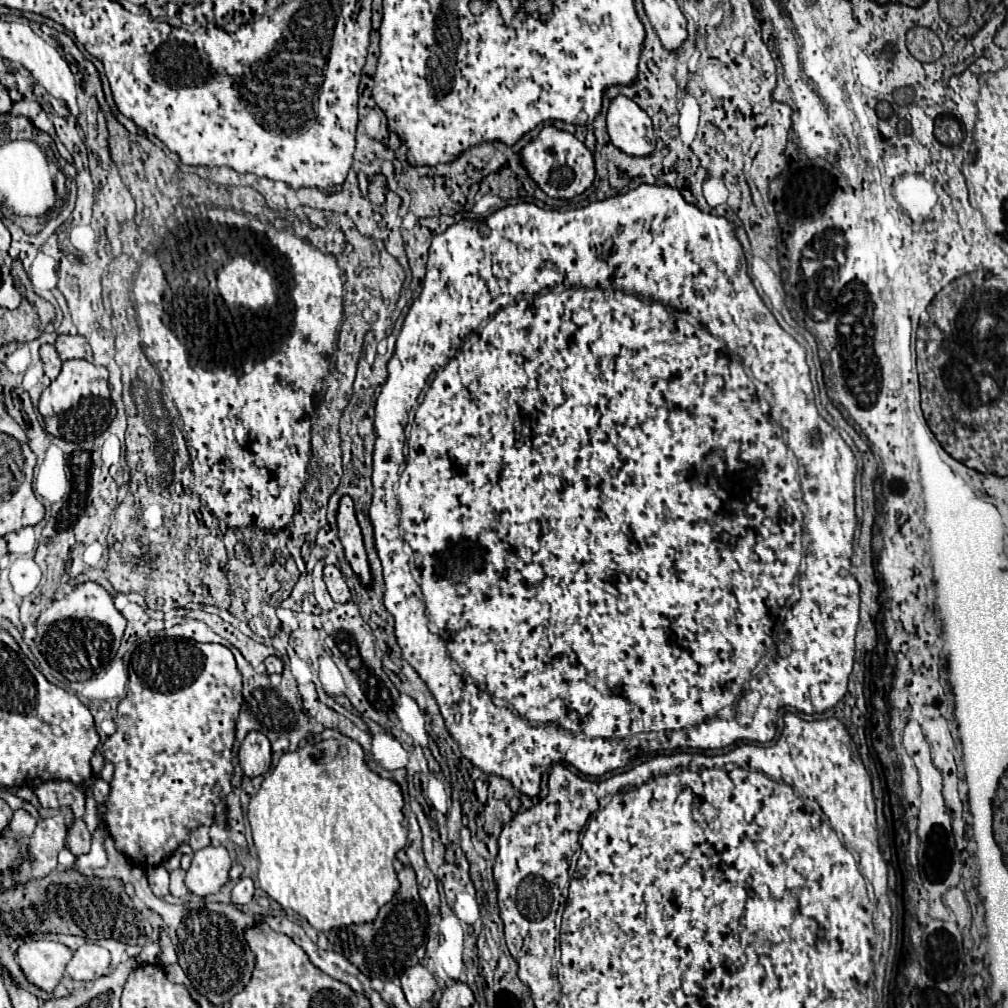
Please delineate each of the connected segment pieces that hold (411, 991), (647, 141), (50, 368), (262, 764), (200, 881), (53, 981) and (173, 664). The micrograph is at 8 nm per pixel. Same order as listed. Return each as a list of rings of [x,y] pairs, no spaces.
[[[415,965],[403,973],[401,987],[409,1005],[421,1007],[421,1003],[431,1001],[433,993],[437,991],[437,981],[423,965]]]
[[[617,95],[607,111],[607,131],[611,143],[627,155],[649,155],[655,149],[655,135],[649,115],[629,97]]]
[[[41,345],[39,355],[41,355],[41,361],[45,365],[45,375],[49,379],[55,379],[59,375],[59,371],[61,371],[61,359],[59,359],[55,347],[53,345]]]
[[[251,731],[239,749],[239,763],[247,777],[257,777],[269,771],[271,767],[271,745],[269,739],[259,733]]]
[[[203,847],[193,855],[191,867],[185,875],[185,885],[199,897],[217,893],[229,881],[231,857],[225,847]]]
[[[51,939],[25,941],[17,949],[17,963],[29,983],[43,989],[45,993],[51,993],[63,977],[71,955],[73,951],[69,947]]]
[[[153,637],[149,641],[143,641],[135,647],[131,661],[129,661],[129,673],[125,699],[117,706],[115,717],[116,731],[101,745],[101,755],[115,765],[115,773],[111,779],[111,789],[107,797],[107,811],[105,811],[105,825],[107,831],[115,843],[115,849],[127,857],[133,865],[139,865],[143,869],[161,865],[173,851],[189,841],[189,835],[193,829],[201,825],[211,825],[215,819],[217,805],[223,803],[223,799],[231,793],[231,777],[233,777],[233,763],[231,763],[231,747],[235,741],[235,721],[239,715],[243,703],[241,695],[241,673],[237,671],[235,657],[225,645],[217,643],[197,643],[193,639],[173,639],[173,637]]]

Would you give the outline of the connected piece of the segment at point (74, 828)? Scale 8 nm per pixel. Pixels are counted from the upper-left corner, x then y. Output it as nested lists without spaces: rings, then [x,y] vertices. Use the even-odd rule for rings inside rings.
[[[75,819],[69,827],[67,833],[67,847],[73,855],[81,855],[81,853],[89,853],[89,845],[91,845],[91,833],[85,825],[83,819]]]

